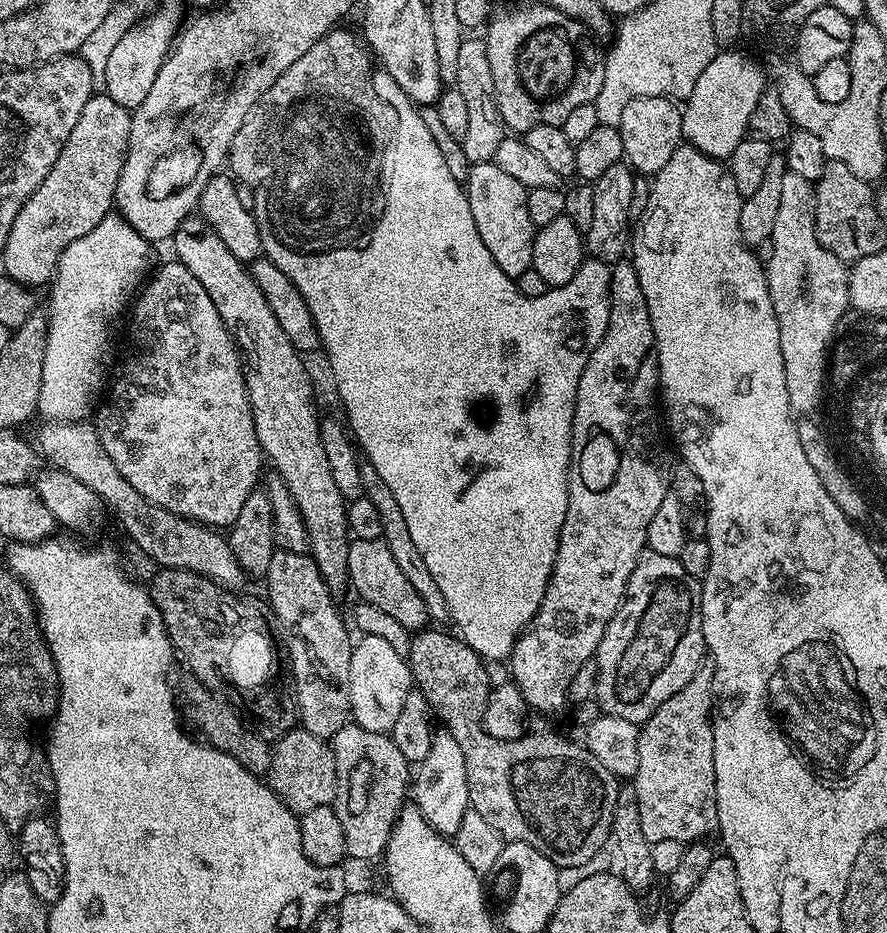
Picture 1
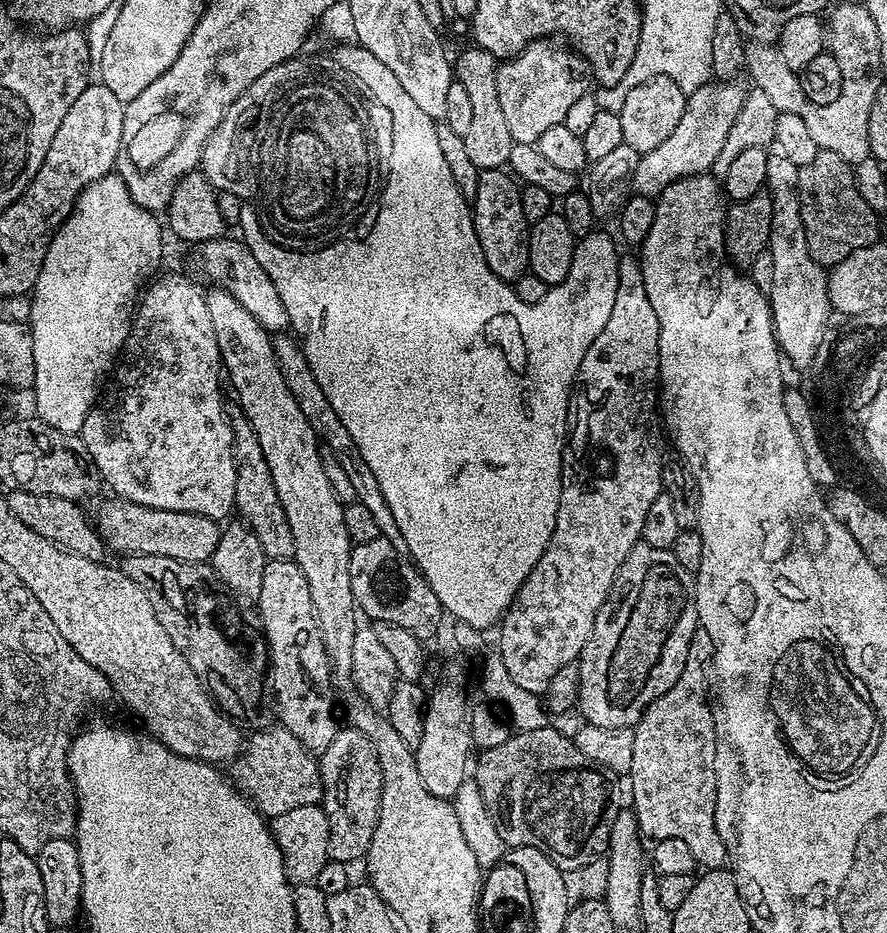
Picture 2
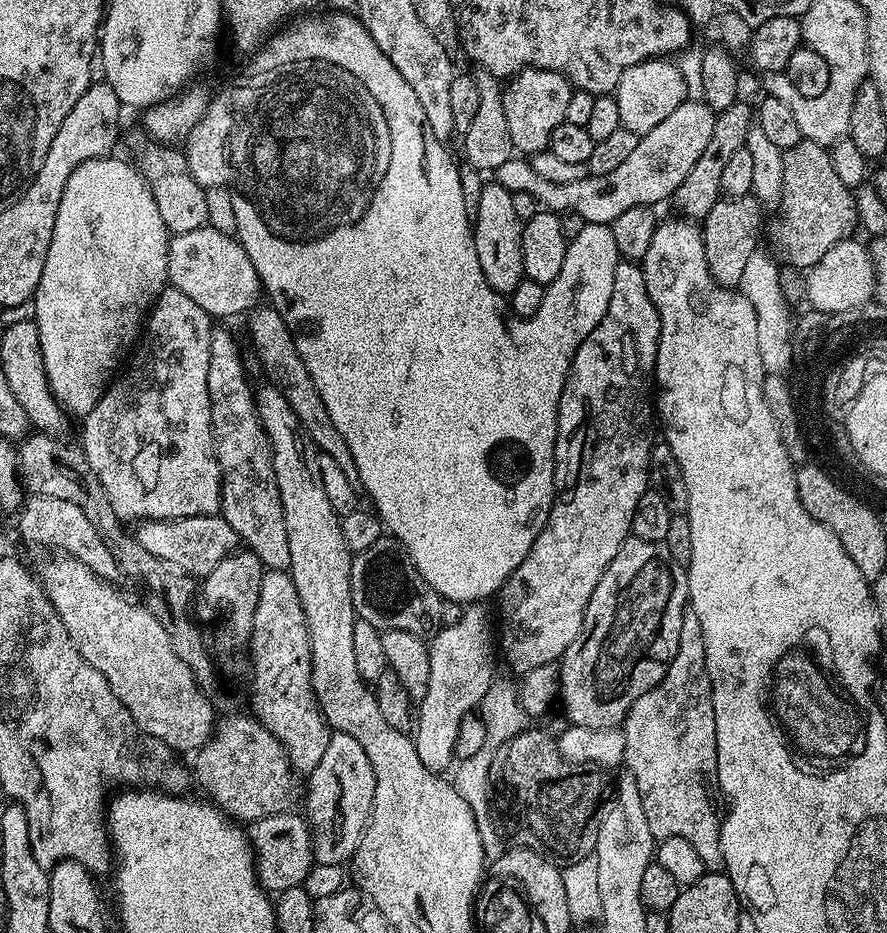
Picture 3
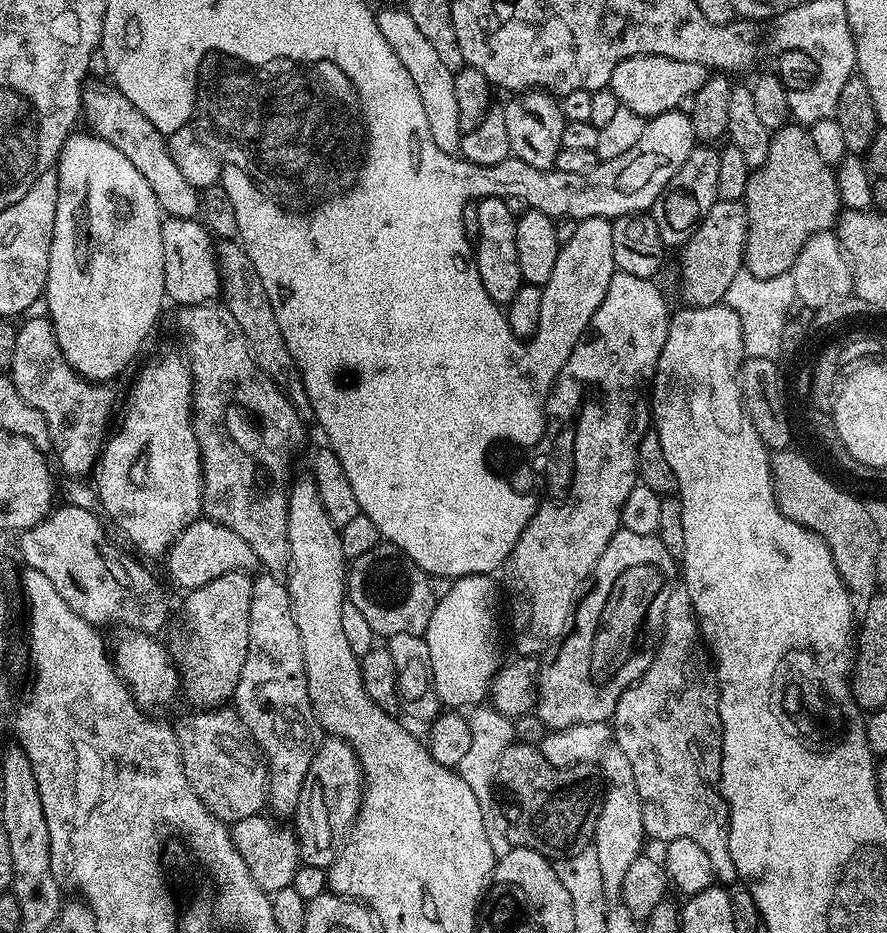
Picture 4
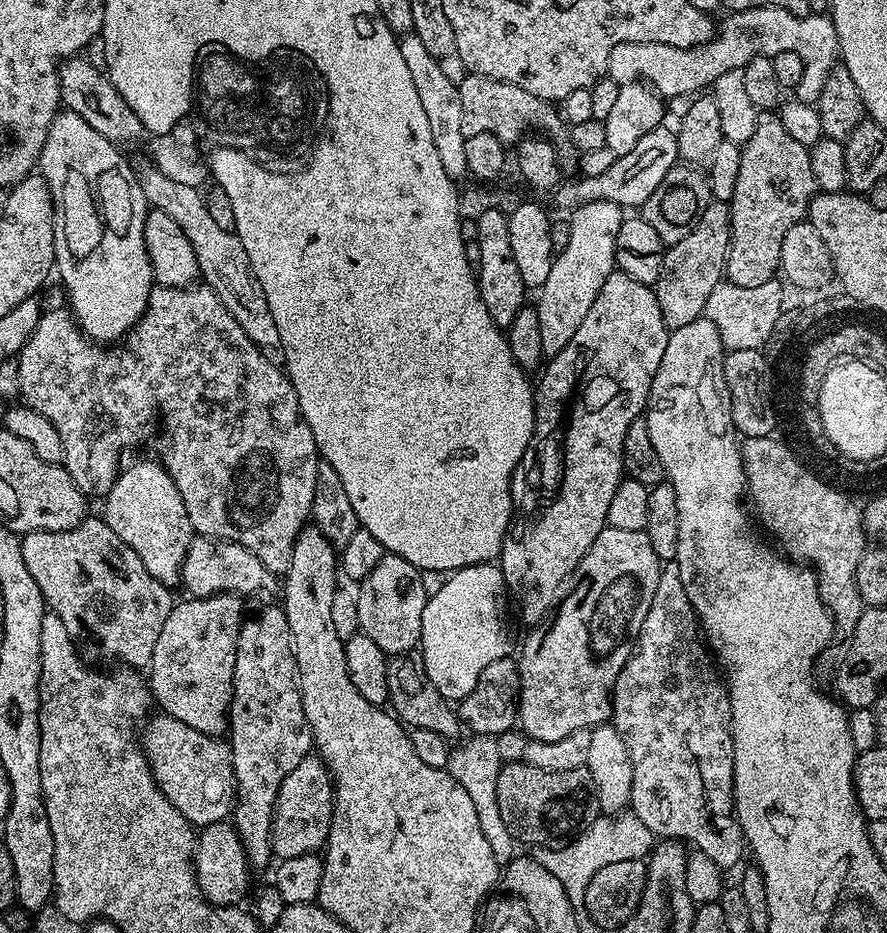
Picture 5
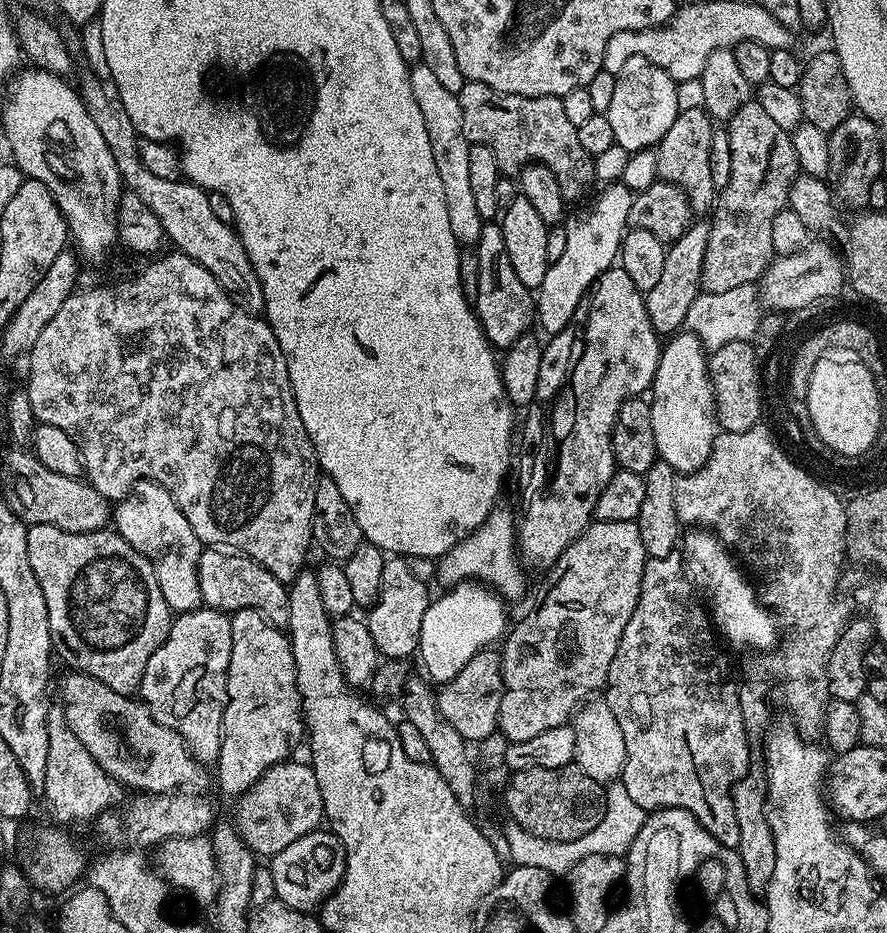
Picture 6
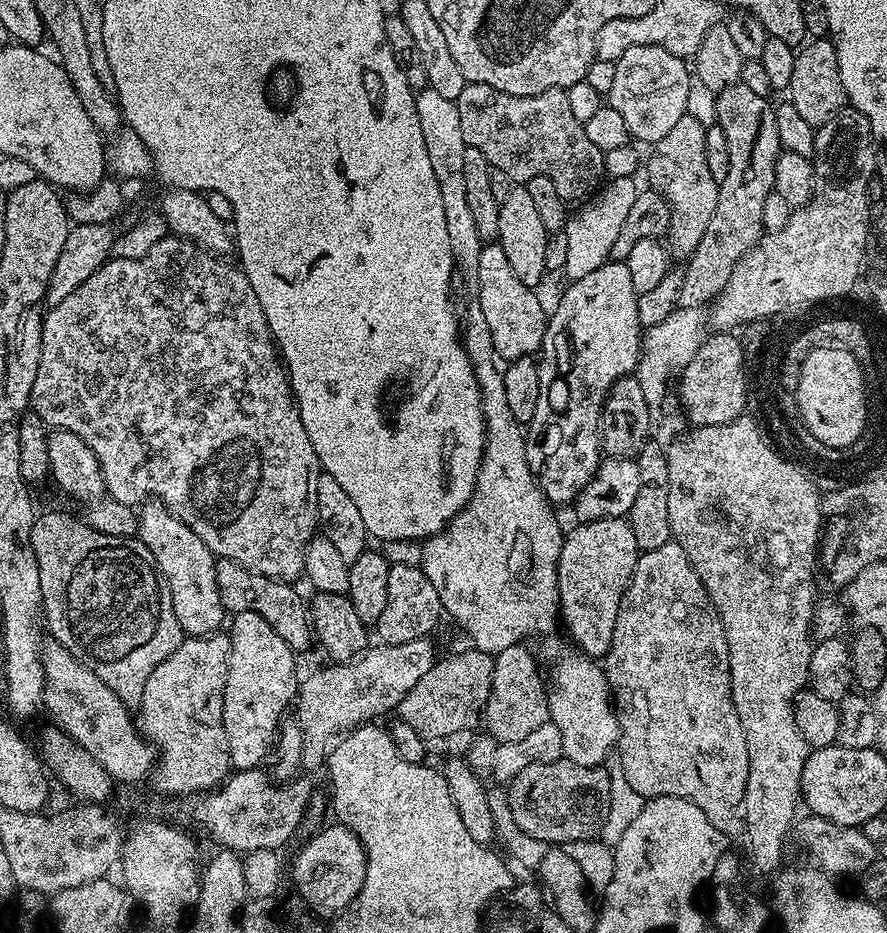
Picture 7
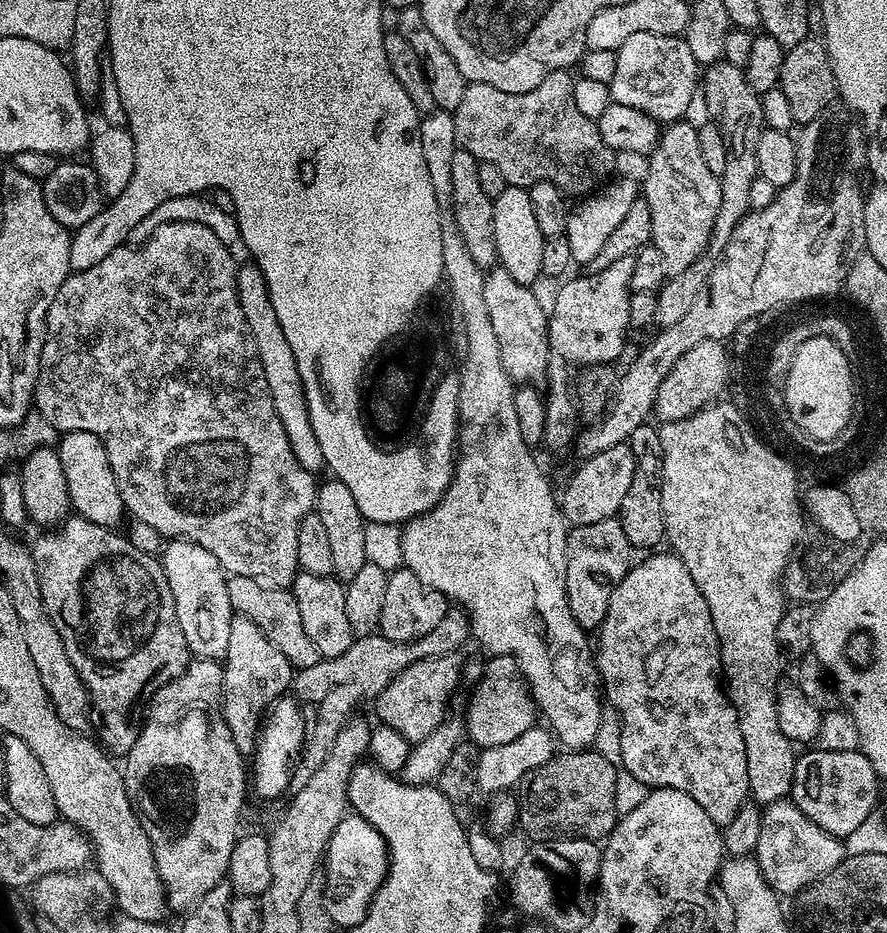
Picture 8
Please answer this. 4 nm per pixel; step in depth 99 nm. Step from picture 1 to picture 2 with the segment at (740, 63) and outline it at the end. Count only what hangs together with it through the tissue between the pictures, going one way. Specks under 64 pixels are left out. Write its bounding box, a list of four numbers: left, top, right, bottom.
[630,82,745,198]

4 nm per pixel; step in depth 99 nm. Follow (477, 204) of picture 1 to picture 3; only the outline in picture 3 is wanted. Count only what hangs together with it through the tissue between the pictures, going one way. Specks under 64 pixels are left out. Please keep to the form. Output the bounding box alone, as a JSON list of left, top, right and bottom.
[472,182,526,294]

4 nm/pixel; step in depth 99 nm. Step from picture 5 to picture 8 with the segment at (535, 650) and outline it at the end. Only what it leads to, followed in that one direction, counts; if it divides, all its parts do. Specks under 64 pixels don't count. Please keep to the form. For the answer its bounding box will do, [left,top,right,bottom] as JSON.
[466,519,634,749]

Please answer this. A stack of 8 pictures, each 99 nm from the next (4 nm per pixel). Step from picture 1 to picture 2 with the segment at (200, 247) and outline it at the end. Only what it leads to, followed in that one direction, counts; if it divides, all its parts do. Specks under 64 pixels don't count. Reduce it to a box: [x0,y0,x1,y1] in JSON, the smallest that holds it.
[204,286,358,693]

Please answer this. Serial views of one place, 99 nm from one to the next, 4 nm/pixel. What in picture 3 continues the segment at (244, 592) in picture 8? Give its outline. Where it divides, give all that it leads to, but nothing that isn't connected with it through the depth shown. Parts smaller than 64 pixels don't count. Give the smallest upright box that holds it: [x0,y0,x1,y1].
[134,514,238,578]

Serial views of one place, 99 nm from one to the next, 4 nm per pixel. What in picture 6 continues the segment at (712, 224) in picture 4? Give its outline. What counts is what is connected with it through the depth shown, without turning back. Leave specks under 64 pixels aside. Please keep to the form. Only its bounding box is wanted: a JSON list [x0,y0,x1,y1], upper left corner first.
[644,222,708,338]

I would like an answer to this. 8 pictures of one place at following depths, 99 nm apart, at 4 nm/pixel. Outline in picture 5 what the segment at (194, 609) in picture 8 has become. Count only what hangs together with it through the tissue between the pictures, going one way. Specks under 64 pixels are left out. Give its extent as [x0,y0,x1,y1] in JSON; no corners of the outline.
[102,459,194,585]

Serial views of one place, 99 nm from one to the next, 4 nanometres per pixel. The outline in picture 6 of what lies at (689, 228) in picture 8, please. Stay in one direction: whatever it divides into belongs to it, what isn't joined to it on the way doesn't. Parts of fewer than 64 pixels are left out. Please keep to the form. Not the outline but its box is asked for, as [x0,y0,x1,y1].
[656,107,718,214]

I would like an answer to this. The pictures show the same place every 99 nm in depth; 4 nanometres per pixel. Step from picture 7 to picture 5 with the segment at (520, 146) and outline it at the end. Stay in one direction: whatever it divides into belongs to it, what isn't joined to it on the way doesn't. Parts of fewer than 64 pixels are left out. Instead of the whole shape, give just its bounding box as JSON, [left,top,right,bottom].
[460,75,578,174]

